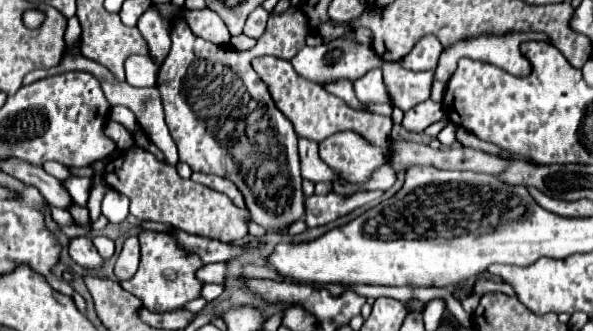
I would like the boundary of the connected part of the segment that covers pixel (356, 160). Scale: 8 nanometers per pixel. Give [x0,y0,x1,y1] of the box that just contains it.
[319,132,387,186]

